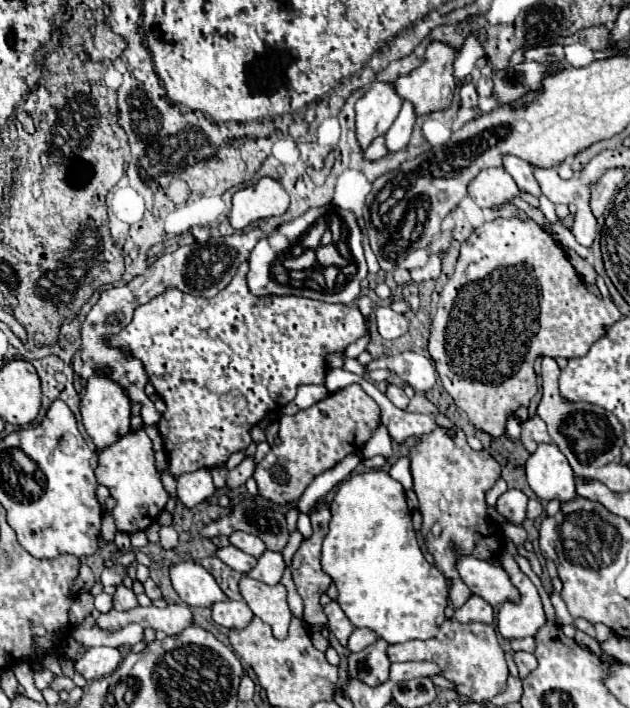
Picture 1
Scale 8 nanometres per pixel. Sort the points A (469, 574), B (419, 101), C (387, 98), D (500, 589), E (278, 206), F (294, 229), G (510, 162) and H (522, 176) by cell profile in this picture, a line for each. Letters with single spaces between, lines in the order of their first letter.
A D
B
C
E
F
G H

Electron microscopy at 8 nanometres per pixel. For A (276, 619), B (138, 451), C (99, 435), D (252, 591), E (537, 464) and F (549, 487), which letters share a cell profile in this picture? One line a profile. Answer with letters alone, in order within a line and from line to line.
A D
B
C
E F

